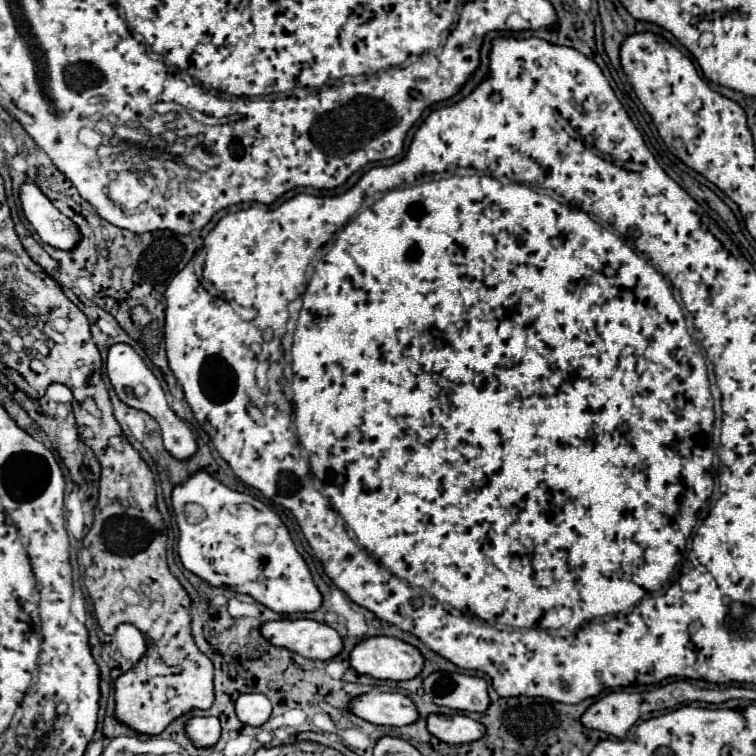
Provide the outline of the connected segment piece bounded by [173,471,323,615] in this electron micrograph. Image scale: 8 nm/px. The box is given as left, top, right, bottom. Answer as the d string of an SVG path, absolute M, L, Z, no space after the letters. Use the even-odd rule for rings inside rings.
M197 471L183 485L173 489L173 509L179 525L179 557L191 573L215 587L251 595L255 601L283 615L309 613L321 607L323 595L315 587L305 559L295 549L295 543L279 515L265 503L247 493L225 487L205 471ZM189 503L205 509L203 521L189 523L185 515L185 507ZM259 525L269 525L275 529L277 537L271 545L259 545L253 539Z

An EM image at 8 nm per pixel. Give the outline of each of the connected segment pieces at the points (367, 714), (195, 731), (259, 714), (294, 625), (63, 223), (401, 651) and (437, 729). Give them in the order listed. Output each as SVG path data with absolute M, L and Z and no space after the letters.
M367 693L351 703L351 711L375 725L411 725L419 719L415 703L403 693Z
M193 717L187 721L185 729L197 747L211 747L217 743L217 739L221 735L221 725L219 725L217 717L211 717L211 723L205 723L205 721L199 721L197 717Z
M245 693L237 697L237 717L239 721L259 727L271 715L271 703L261 693Z
M281 619L261 627L261 635L289 651L295 651L307 659L333 659L343 651L341 635L327 623L311 619Z
M23 183L21 187L21 203L25 217L35 227L37 235L43 243L55 249L73 249L81 241L79 227L41 193L35 183Z
M367 637L351 653L351 667L359 675L371 675L375 679L391 679L391 681L413 679L421 673L423 663L425 659L417 647L395 637Z
M429 715L427 729L431 735L445 743L471 743L483 737L483 723L467 715Z

